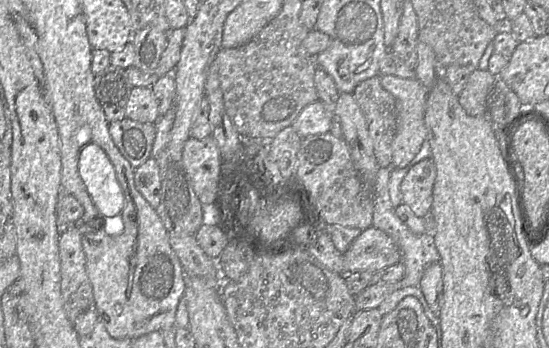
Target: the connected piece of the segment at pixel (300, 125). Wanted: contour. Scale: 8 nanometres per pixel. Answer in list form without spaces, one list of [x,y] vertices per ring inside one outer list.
[[[317,100],[303,108],[291,126],[304,138],[329,132],[333,120],[333,113]]]

